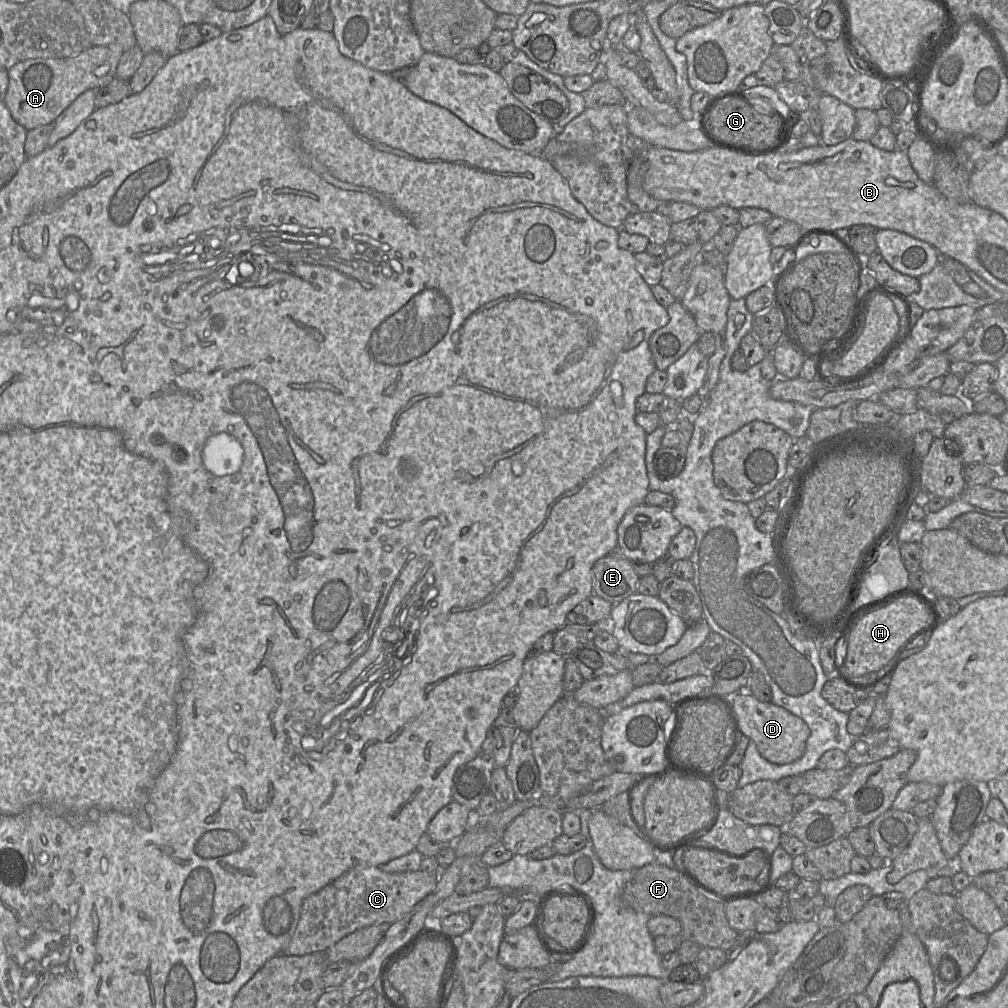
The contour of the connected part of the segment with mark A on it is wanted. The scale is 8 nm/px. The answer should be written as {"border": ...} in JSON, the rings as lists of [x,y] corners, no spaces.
{"border":[[[120,45],[91,46],[67,58],[34,58],[19,61],[8,69],[9,85],[4,102],[12,118],[26,130],[51,124],[83,92],[98,89],[116,78],[116,68],[124,50]]]}

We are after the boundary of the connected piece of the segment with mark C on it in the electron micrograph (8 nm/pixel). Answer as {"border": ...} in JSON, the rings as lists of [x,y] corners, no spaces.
{"border":[[[356,866],[303,901],[296,930],[281,954],[298,956],[324,951],[344,936],[361,928],[392,924],[432,893],[438,879],[438,873],[420,870],[388,873],[377,866]]]}

